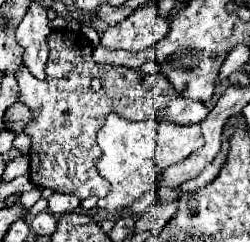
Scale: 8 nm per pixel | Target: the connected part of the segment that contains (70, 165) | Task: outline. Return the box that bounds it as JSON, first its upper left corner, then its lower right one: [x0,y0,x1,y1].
[17,32,207,200]

